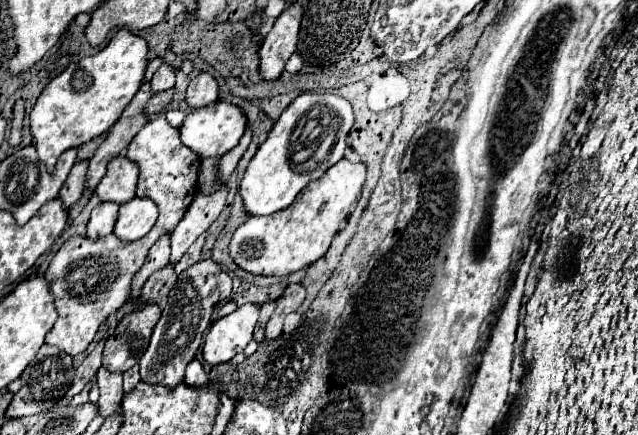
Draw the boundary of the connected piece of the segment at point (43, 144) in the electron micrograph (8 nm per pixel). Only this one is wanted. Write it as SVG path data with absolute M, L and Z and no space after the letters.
M120 29L100 53L68 65L64 73L54 77L44 87L30 113L30 129L38 159L48 171L54 171L56 159L64 151L92 141L120 119L142 85L148 65L146 53L148 43L140 35Z

